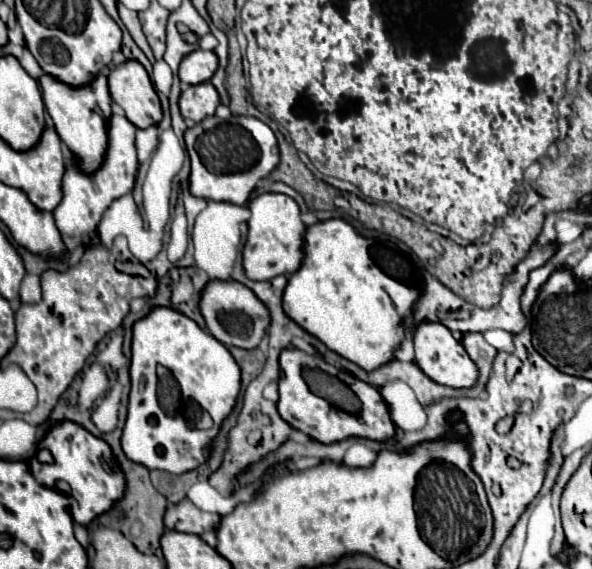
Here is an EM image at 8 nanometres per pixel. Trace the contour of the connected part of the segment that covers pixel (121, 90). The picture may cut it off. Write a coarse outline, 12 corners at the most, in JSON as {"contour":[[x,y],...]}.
{"contour":[[135,60],[111,70],[113,102],[137,128],[161,120],[159,96]]}

